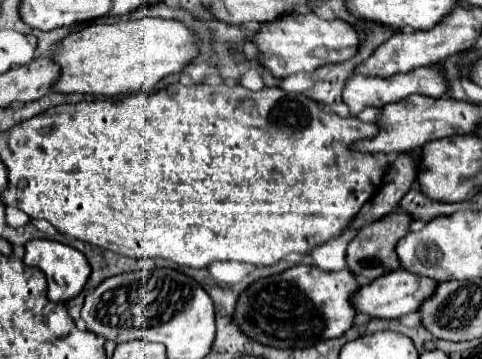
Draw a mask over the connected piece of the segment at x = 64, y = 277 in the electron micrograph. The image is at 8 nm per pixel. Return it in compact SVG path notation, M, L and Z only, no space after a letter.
M33 239L31 243L25 245L25 257L23 257L25 265L37 267L45 273L49 289L47 289L47 297L53 303L67 303L73 297L77 297L81 293L81 289L85 287L89 275L91 275L91 267L85 259L83 253L79 253L73 247L67 247L63 243L57 241L49 241L49 239Z

